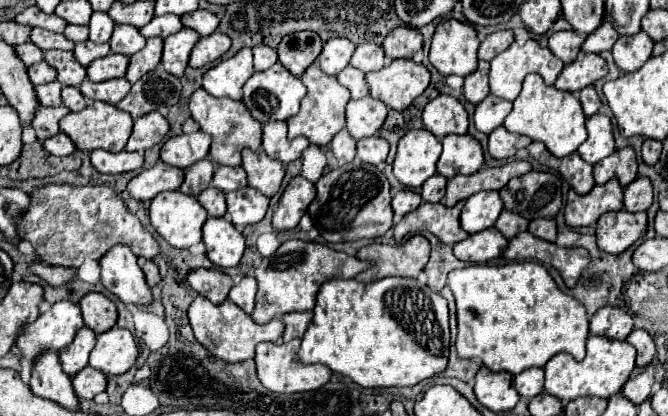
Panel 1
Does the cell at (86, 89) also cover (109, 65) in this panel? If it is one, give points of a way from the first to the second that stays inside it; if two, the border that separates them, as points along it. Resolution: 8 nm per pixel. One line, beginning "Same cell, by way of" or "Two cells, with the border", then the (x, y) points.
Two cells, with the border (87, 79), (91, 80), (92, 82), (98, 83), (105, 82), (106, 80), (113, 80), (114, 78), (125, 77)

